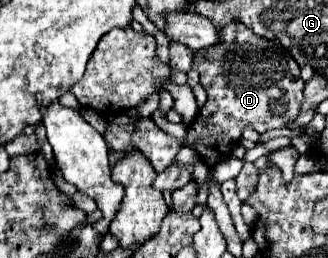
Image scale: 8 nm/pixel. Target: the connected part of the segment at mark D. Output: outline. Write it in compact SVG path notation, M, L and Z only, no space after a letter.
M228 23L222 29L222 39L214 47L194 51L192 69L198 71L200 85L206 89L208 101L200 107L184 139L176 139L164 133L150 117L136 119L132 123L132 145L148 157L158 173L174 163L176 153L184 145L192 147L212 171L220 163L222 155L230 157L232 143L240 141L246 127L266 133L270 129L286 127L300 113L304 81L300 77L298 63L284 47L254 35L248 27L242 27L242 23Z

